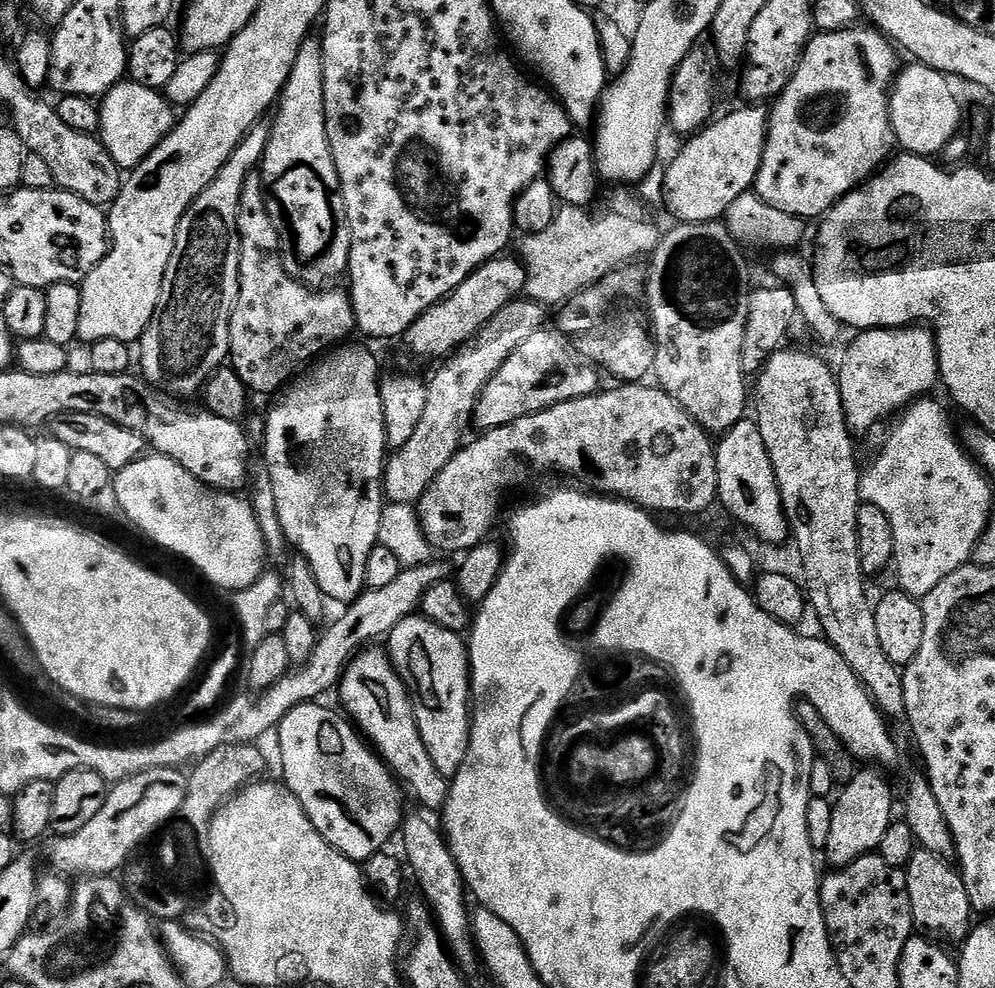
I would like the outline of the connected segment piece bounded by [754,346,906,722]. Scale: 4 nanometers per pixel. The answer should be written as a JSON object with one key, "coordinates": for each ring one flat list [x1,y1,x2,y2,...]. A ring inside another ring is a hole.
{"coordinates":[[785,346,771,356,763,370,755,377,755,380,754,412,756,408,756,413,754,413,754,419,758,430,762,434,762,442,766,442,766,454,770,454,770,462,774,466,774,474,780,487,780,497,784,503,784,517,788,519,791,539,793,541,796,539,796,552,800,555,800,568,804,571,802,587,807,595,811,611,814,616,816,612,817,618,820,619,820,628,824,631,821,632,823,639,832,644,834,650,838,650,838,654,842,654,842,658,846,660,846,666,850,666,850,670,854,670,854,674,868,692,869,698,875,702,876,707,884,713,885,717,892,722,895,722,895,720,903,721,905,719,906,694,904,693,902,672,894,662,890,662,890,658,886,658,886,654,882,654,882,645,878,643,878,629,874,626,874,604,871,599,868,601,868,592,864,589,866,577,862,570,862,562,858,562,858,526,856,523,858,522,858,506,862,503,860,499,862,468,861,465,856,465,856,448,852,445,854,434,849,430,846,414,843,412,842,394,839,392,837,373,834,371,833,365,828,365,822,357,815,356,812,352,803,352,800,348]]}

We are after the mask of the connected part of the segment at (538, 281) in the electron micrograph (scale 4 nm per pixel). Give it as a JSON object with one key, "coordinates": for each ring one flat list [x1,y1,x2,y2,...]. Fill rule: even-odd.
{"coordinates":[[563,203,557,209,554,222,539,234,526,234,521,237,519,257,528,271,530,283,525,285,525,295,538,301,545,307,554,308,563,305,565,301,576,296,582,289,593,287,603,277,619,268,627,267,636,259,649,257,655,252,664,237,664,230,656,224,648,224,636,220,626,214,606,214,604,216,590,216,587,209,570,206]]}

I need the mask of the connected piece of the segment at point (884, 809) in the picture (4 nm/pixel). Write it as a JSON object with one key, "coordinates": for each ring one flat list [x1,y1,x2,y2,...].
{"coordinates":[[857,771,855,778,839,789,832,809,834,819,830,822,830,842,826,849,833,869,845,868,858,858,875,853,879,849,886,830,893,824,892,788,879,776,879,771]]}

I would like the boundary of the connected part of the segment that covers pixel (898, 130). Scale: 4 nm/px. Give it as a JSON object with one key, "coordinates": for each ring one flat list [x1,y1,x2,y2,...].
{"coordinates":[[909,63,909,68,901,67,890,89,888,109,890,110,890,122,892,133,896,136,896,144,904,147,905,153,913,157,927,156,936,158,941,155,944,147,951,139,961,131,960,128,960,100,952,89,953,81,944,73,934,70,925,64]]}

